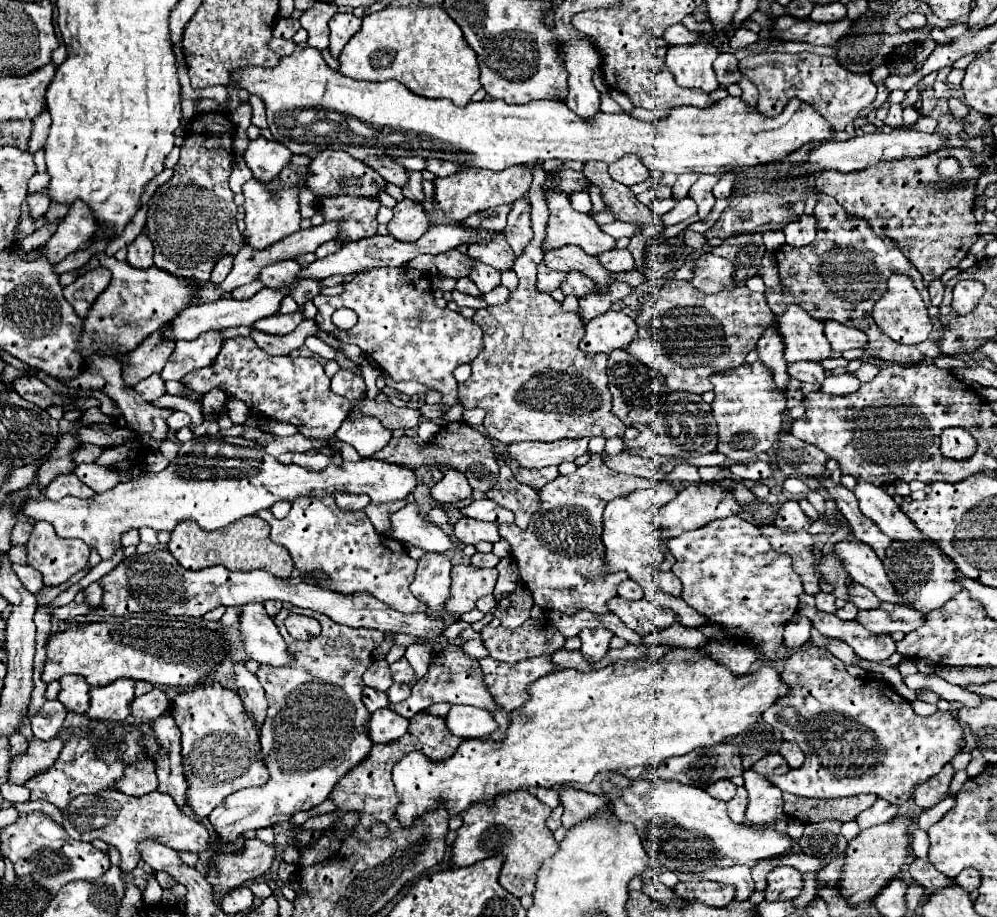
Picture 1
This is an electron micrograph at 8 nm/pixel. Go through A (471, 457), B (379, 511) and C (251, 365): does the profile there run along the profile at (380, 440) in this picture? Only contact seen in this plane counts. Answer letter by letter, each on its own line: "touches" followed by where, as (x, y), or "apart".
A: touches (383, 447)
B: apart
C: touches (344, 420)

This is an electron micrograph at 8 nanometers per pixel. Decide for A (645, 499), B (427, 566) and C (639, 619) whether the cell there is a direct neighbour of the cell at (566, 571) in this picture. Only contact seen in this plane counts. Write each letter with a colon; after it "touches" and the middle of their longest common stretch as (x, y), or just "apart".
A: touches (601, 531)
B: apart
C: touches (608, 602)

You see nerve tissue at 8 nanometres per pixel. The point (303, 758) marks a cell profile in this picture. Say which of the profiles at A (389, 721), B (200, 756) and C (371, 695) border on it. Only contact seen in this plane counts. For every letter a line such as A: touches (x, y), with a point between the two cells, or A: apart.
A: touches (368, 729)
B: touches (248, 787)
C: touches (363, 702)

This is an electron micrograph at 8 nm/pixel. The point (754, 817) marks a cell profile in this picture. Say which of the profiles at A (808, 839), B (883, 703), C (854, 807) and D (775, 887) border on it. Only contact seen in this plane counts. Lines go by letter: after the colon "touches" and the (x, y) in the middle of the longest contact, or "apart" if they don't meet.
A: apart
B: touches (774, 784)
C: touches (783, 804)
D: apart

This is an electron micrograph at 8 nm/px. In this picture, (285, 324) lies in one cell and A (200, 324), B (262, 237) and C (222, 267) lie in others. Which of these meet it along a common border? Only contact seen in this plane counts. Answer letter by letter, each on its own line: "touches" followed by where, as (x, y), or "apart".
A: touches (264, 317)
B: apart
C: apart

